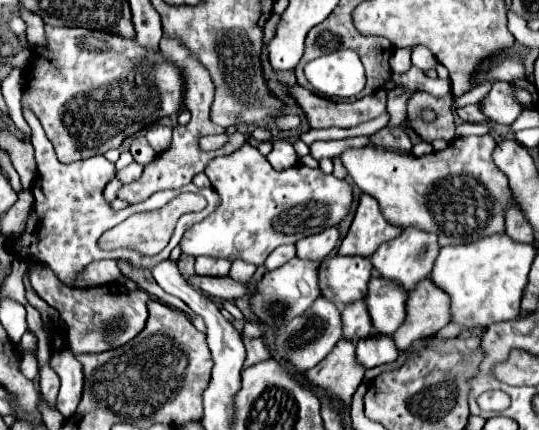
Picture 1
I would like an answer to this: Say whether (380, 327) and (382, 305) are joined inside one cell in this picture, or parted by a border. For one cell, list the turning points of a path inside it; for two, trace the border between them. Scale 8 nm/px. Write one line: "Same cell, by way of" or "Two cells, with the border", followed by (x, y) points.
Same cell, by way of (380, 316)

